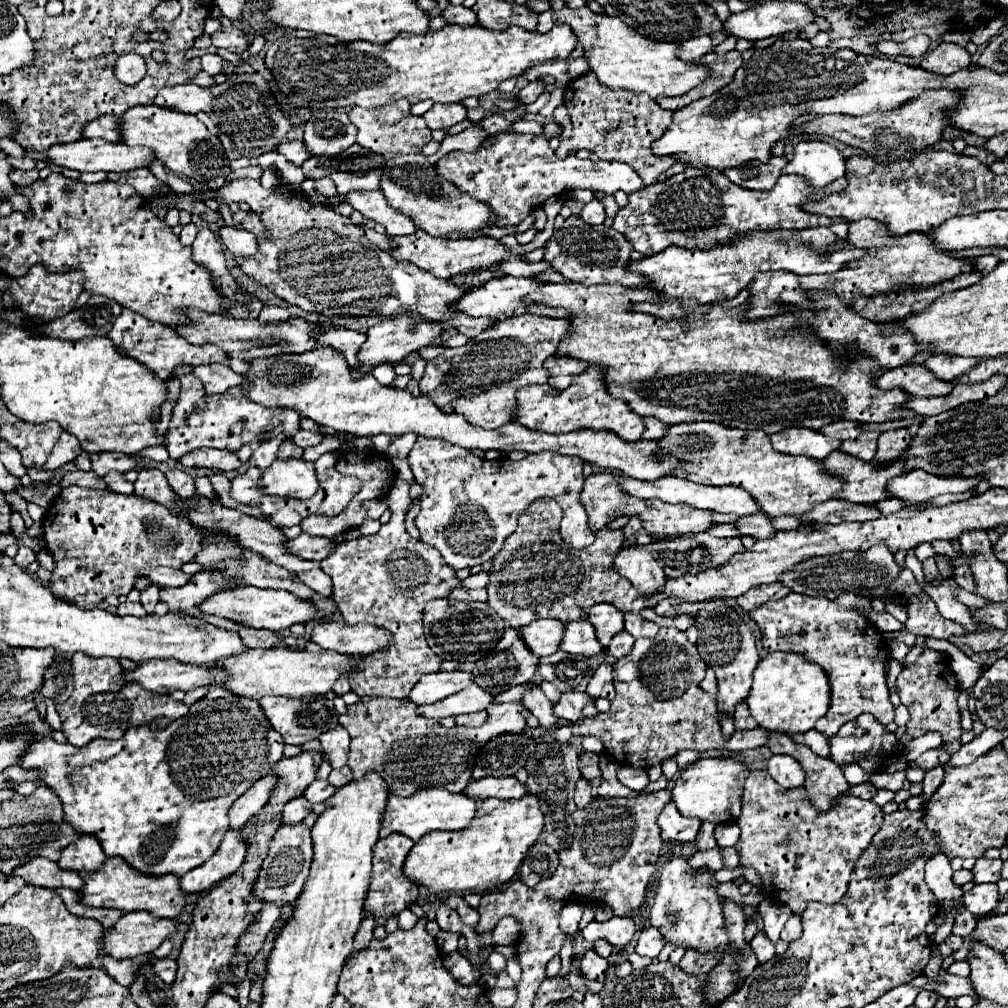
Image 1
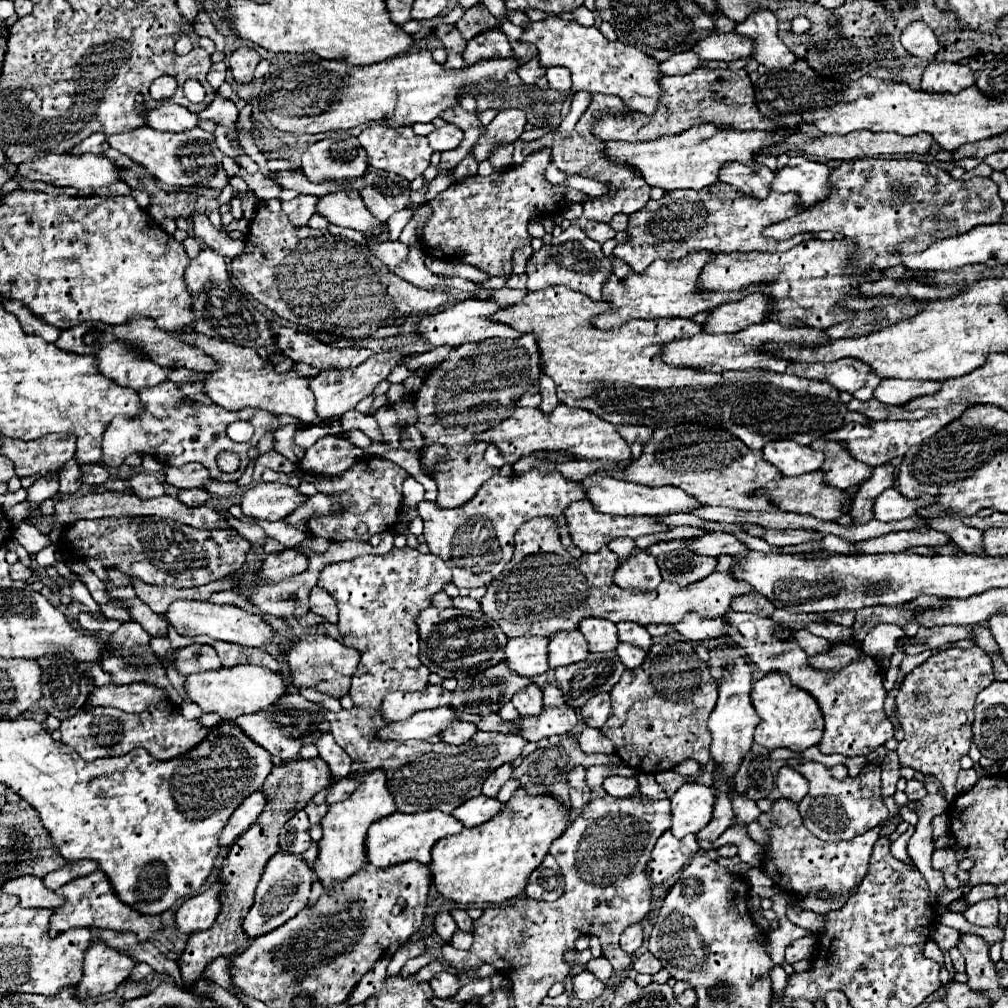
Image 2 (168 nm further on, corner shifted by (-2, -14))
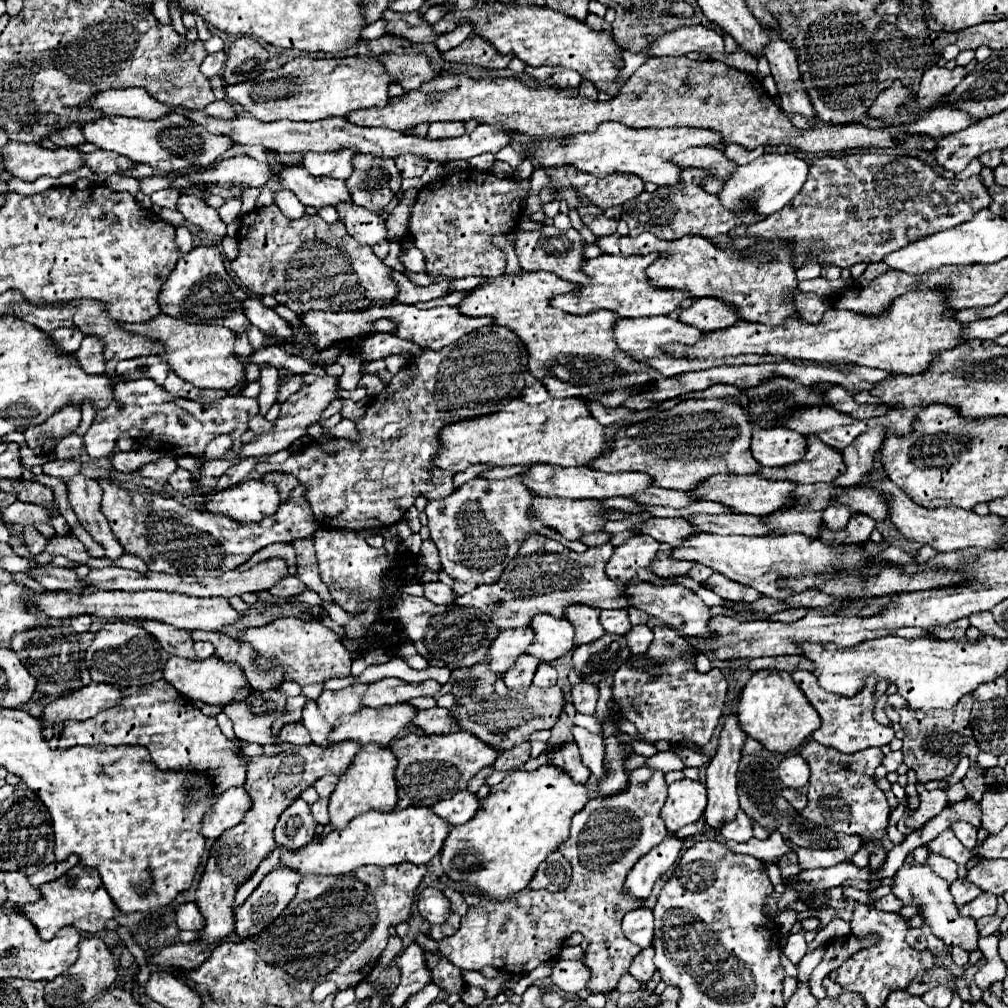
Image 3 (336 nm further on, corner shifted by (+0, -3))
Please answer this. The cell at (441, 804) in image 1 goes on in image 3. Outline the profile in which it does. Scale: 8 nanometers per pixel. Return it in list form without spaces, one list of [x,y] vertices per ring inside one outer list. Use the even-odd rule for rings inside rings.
[[[407,808],[399,812],[363,812],[355,820],[351,820],[341,830],[331,830],[321,842],[311,840],[305,848],[299,850],[281,850],[279,866],[295,870],[301,876],[319,876],[319,874],[347,874],[355,868],[375,864],[375,866],[391,866],[401,862],[411,864],[427,864],[443,846],[449,824],[443,818],[435,816],[431,808]]]

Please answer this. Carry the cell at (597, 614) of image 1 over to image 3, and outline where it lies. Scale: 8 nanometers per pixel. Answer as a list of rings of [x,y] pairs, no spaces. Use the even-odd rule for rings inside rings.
[[[571,604],[563,608],[563,618],[569,620],[575,628],[575,644],[587,644],[601,638],[603,626],[599,624],[599,608],[591,608],[585,604]]]

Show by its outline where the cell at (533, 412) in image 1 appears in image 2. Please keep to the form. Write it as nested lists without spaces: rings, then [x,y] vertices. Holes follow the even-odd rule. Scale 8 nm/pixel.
[[[559,403],[551,413],[543,413],[541,409],[519,407],[513,411],[511,417],[503,419],[489,431],[475,435],[475,439],[497,445],[499,451],[507,457],[507,463],[515,463],[519,457],[531,455],[533,451],[569,451],[577,455],[577,459],[631,459],[631,445],[619,435],[615,425],[599,419],[587,409],[571,409],[565,403]]]

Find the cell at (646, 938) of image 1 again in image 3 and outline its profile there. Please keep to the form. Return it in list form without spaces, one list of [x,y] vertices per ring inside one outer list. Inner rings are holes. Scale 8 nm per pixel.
[[[647,948],[647,950],[643,950],[639,956],[635,956],[635,960],[633,960],[631,968],[629,968],[629,974],[631,974],[635,980],[639,980],[639,982],[643,982],[643,984],[651,980],[653,972],[655,972],[653,954],[655,954],[653,948]]]

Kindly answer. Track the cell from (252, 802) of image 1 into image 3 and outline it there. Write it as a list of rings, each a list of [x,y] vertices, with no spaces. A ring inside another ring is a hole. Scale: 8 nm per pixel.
[[[231,788],[223,792],[205,812],[201,822],[201,834],[211,840],[219,838],[225,830],[237,826],[249,808],[251,798],[247,796],[245,788]]]

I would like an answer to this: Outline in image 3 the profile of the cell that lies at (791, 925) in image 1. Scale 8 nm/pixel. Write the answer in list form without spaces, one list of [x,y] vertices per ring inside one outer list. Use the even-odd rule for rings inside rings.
[[[797,932],[797,934],[791,934],[787,944],[783,946],[783,954],[793,962],[793,964],[799,964],[801,958],[807,954],[807,942],[805,942],[805,934],[803,932]]]

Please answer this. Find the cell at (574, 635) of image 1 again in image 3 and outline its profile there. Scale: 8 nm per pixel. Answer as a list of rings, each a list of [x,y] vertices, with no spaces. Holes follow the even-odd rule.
[[[535,614],[529,628],[535,632],[535,640],[527,648],[527,654],[541,662],[551,662],[573,650],[573,628],[565,618],[553,618],[547,614]]]

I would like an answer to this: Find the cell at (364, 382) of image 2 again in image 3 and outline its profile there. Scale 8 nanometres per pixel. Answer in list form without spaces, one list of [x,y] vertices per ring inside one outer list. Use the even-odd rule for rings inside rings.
[[[313,374],[303,376],[303,388],[297,394],[293,394],[287,402],[281,404],[281,412],[279,412],[279,418],[273,422],[273,428],[269,432],[265,432],[265,434],[257,434],[251,442],[243,444],[243,448],[239,452],[239,458],[241,460],[243,458],[249,458],[249,456],[261,458],[261,456],[269,456],[269,454],[275,454],[279,450],[289,448],[295,440],[299,440],[299,438],[303,438],[307,434],[305,430],[307,430],[307,426],[311,422],[317,422],[319,420],[319,416],[325,410],[325,406],[331,400],[337,398],[337,390],[339,390],[337,378],[331,378],[331,376],[319,378],[319,376],[313,376]]]

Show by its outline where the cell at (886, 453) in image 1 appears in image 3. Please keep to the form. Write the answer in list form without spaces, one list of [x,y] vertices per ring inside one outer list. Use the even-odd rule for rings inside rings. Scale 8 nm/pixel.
[[[853,516],[847,524],[847,538],[843,540],[843,544],[849,546],[869,542],[869,536],[875,530],[875,526],[877,526],[875,520],[871,520],[869,516]]]

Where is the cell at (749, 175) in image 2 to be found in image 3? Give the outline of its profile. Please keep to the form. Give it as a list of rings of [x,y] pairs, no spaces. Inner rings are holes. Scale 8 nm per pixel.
[[[687,148],[683,152],[677,152],[671,156],[671,162],[677,164],[679,168],[701,168],[707,170],[709,174],[701,178],[701,186],[709,194],[717,194],[723,180],[733,172],[735,162],[731,162],[721,150],[717,148]]]

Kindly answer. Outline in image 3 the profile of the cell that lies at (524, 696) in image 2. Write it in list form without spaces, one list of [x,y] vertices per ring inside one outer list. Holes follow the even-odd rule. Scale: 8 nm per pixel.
[[[519,656],[519,660],[515,660],[515,664],[503,674],[503,682],[507,684],[507,688],[511,690],[523,690],[527,686],[531,686],[533,674],[539,666],[539,660],[535,660],[535,656]]]

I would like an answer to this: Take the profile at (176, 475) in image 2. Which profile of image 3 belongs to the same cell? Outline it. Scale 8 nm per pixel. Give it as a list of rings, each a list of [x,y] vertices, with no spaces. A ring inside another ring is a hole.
[[[163,456],[163,458],[159,458],[159,460],[155,460],[155,462],[145,464],[143,468],[139,468],[139,474],[145,476],[145,478],[165,480],[165,478],[169,478],[169,474],[171,474],[175,468],[177,468],[177,462],[175,462],[173,458]]]

